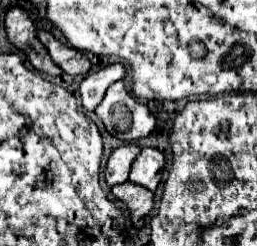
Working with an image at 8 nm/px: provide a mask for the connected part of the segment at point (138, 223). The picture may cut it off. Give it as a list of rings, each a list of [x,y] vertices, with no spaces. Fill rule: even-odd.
[[[124,182],[120,186],[112,188],[112,194],[122,200],[130,214],[132,214],[132,226],[140,230],[144,226],[144,218],[152,212],[154,206],[154,194],[150,190],[144,190],[132,182]]]

